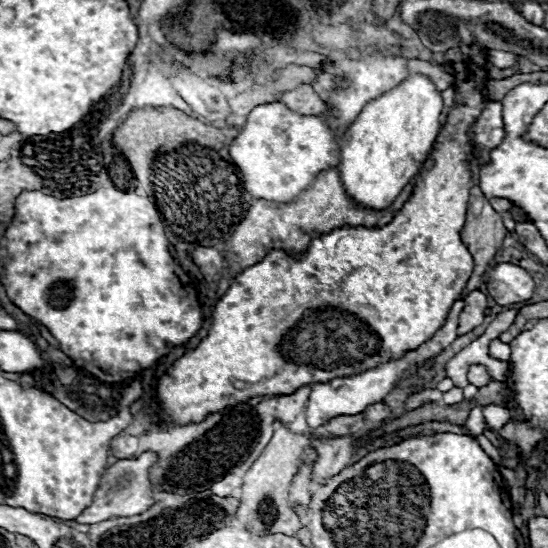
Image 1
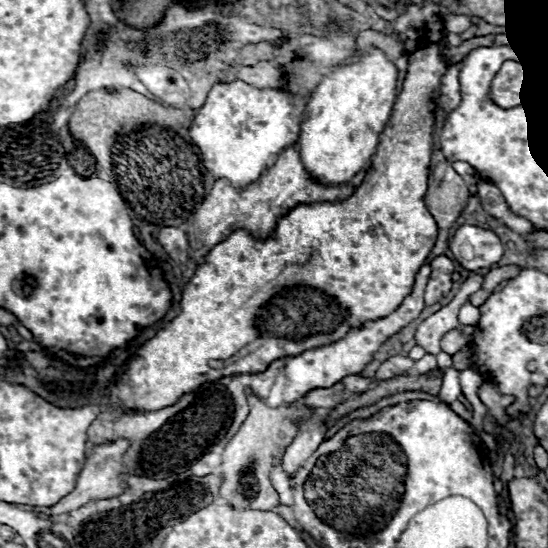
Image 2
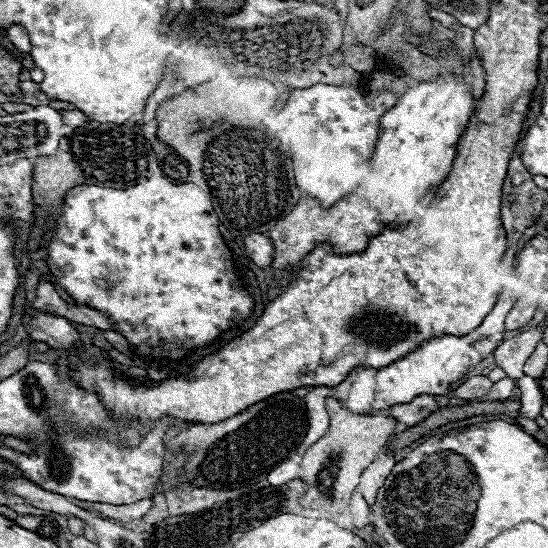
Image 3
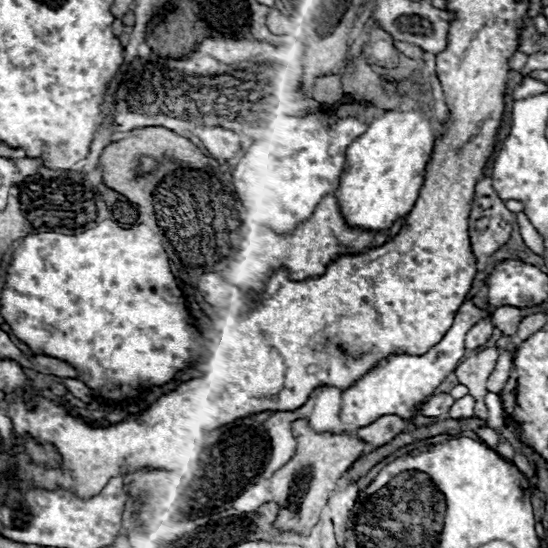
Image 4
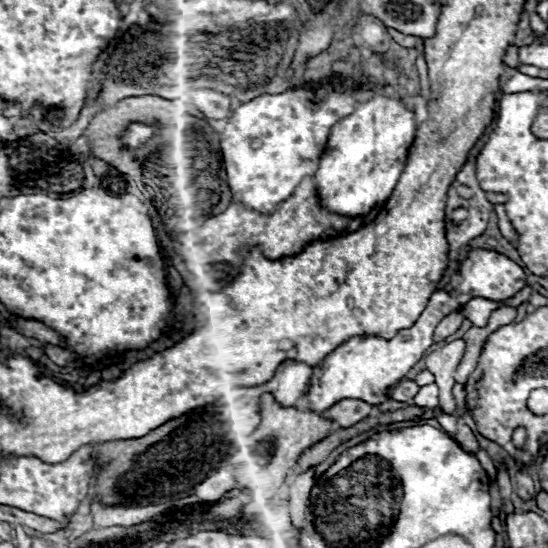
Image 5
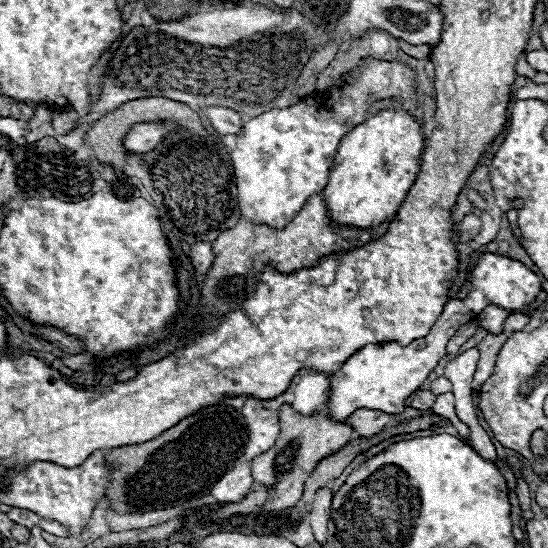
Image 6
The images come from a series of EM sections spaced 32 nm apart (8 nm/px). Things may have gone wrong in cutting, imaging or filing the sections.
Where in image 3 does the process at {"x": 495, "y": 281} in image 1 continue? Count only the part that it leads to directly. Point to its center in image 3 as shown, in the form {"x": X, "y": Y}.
{"x": 542, "y": 262}

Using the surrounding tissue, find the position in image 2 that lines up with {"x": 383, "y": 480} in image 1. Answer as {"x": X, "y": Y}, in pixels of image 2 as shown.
{"x": 361, "y": 450}

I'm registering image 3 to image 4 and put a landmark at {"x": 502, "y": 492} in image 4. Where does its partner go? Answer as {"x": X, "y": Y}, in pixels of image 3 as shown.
{"x": 535, "y": 477}

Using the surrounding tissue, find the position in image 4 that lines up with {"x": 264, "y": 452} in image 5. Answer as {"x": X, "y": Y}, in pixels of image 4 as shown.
{"x": 304, "y": 475}

